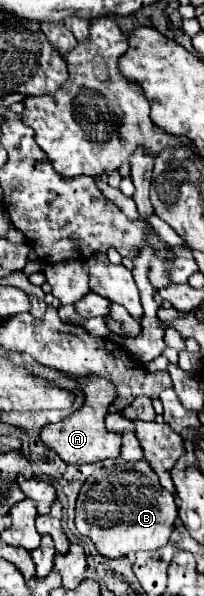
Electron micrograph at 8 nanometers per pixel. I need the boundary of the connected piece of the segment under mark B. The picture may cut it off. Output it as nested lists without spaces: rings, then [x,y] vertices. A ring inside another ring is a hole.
[[[146,461],[120,463],[118,475],[90,475],[76,501],[78,533],[90,537],[98,553],[108,559],[118,559],[132,551],[154,551],[164,547],[174,529],[176,515],[178,507],[174,503],[174,495],[162,489],[158,475],[150,465],[146,465]]]

